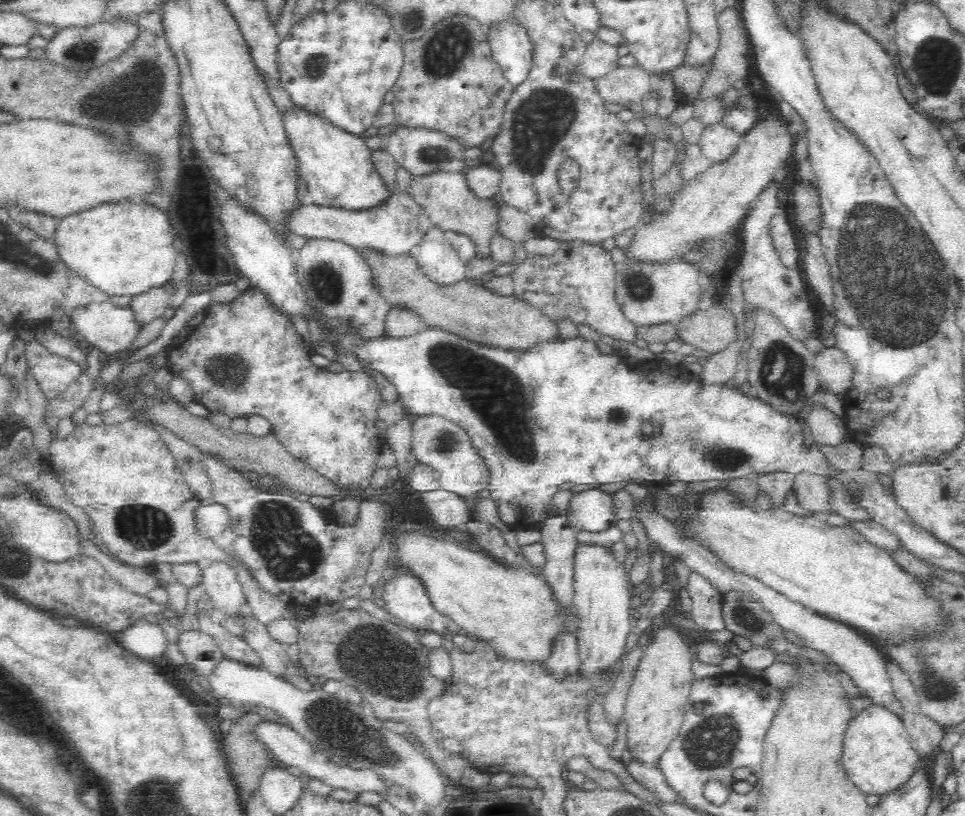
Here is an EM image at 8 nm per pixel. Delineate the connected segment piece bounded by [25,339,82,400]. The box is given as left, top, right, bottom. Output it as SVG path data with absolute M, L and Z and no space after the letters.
M36 339L26 342L25 356L28 372L47 400L58 398L82 374L74 360L49 352Z

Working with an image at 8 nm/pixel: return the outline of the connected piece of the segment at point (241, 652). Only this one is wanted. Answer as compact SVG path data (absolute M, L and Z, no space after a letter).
M198 613L202 631L210 635L222 650L225 658L258 668L266 669L264 661L252 650L249 644L240 636L232 635L220 623L212 622L206 613Z

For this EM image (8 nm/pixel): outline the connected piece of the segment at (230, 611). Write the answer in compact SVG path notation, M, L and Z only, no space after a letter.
M210 560L210 564L203 570L202 587L210 595L212 603L226 612L227 617L236 618L234 614L246 608L241 585L227 561Z

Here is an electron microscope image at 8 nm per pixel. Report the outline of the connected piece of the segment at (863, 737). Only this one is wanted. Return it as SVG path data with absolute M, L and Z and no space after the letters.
M870 704L860 714L856 714L843 735L842 764L864 792L876 792L881 795L898 788L914 772L915 765L921 760L910 742L910 736L904 727L902 718L883 704Z

